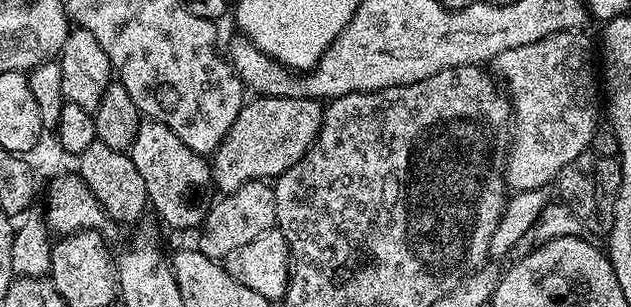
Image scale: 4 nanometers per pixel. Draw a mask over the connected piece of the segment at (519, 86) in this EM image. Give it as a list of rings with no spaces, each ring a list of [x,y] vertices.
[[[582,30],[556,32],[552,37],[552,42],[539,42],[537,44],[513,48],[512,50],[504,50],[499,56],[494,57],[492,61],[493,75],[501,81],[504,85],[506,95],[510,97],[510,106],[512,109],[512,143],[506,157],[506,182],[515,193],[536,190],[537,188],[545,189],[549,186],[548,184],[553,185],[558,179],[560,170],[564,170],[564,166],[568,166],[568,162],[572,162],[572,158],[576,158],[581,152],[587,151],[587,149],[590,148],[594,132],[600,126],[600,120],[598,120],[598,92],[600,96],[600,80],[599,77],[598,80],[594,77],[594,44],[585,36],[586,34],[587,33]]]

